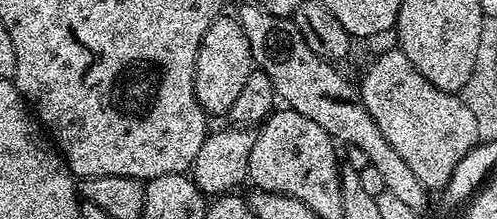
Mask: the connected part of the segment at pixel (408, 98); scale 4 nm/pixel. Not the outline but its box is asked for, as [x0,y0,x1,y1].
[360,50,479,190]

